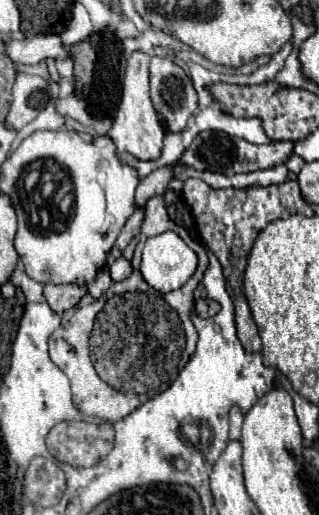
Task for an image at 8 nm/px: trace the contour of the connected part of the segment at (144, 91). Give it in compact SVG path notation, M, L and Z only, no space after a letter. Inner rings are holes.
M134 53L128 59L124 87L122 87L122 101L120 101L114 125L108 131L108 137L114 141L118 153L130 153L132 157L136 157L140 161L158 159L162 153L162 139L164 139L164 129L158 121L158 115L156 115L154 105L148 95L148 87L150 87L148 85L148 67L150 67L150 57L144 53Z

